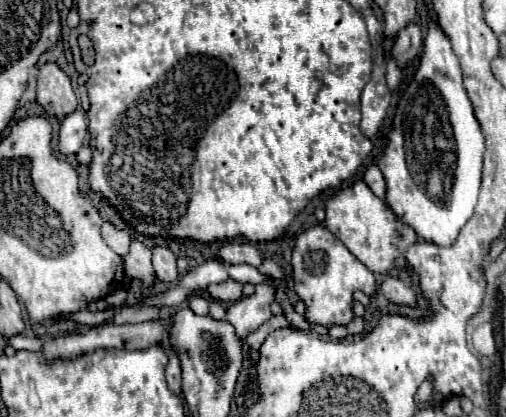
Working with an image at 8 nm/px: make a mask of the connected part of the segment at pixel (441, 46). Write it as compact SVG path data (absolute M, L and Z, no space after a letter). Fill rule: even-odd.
M430 24L420 66L398 100L388 144L378 162L386 180L386 206L396 218L412 226L420 238L438 246L450 246L474 214L482 152L484 136L462 86L458 58L444 32Z

